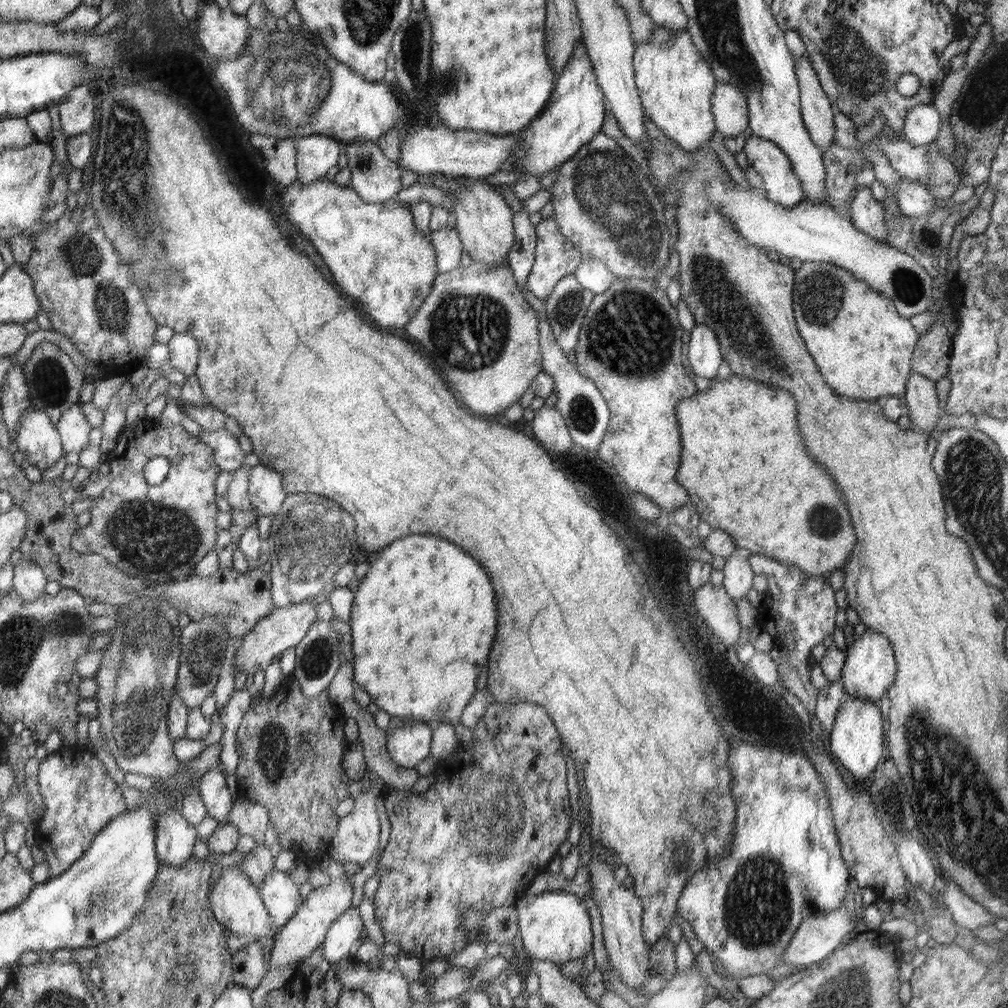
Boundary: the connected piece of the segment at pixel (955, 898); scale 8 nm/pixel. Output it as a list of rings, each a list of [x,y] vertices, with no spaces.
[[[950,881],[943,895],[943,904],[959,924],[967,926],[968,930],[974,933],[978,932],[980,927],[986,928],[998,920],[993,914],[964,895],[964,892]]]

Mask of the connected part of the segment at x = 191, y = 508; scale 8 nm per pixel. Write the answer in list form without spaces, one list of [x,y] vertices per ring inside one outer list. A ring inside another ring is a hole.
[[[143,418],[141,423],[124,426],[116,440],[116,446],[103,455],[110,469],[110,486],[94,498],[90,506],[90,522],[72,535],[71,546],[82,554],[100,555],[114,563],[128,576],[146,578],[156,585],[182,581],[182,570],[194,570],[194,566],[216,544],[216,502],[214,482],[220,474],[212,447],[190,435],[182,425],[158,426],[154,419]],[[154,457],[168,458],[170,469],[163,484],[146,484],[144,466]]]

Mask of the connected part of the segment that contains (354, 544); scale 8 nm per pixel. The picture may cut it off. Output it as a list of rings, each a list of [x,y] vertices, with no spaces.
[[[312,493],[287,494],[281,512],[271,519],[271,541],[268,543],[269,556],[273,562],[270,570],[272,601],[274,608],[286,608],[304,600],[312,599],[324,589],[325,582],[331,580],[344,564],[354,562],[354,550],[358,550],[358,535],[352,516],[326,495]]]

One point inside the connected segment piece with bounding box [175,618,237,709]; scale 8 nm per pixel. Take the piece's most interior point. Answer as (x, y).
(203, 642)

